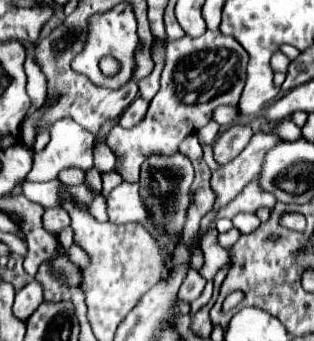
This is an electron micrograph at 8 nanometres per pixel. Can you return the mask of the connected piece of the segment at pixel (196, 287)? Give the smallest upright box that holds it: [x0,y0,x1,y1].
[178,269,206,303]

